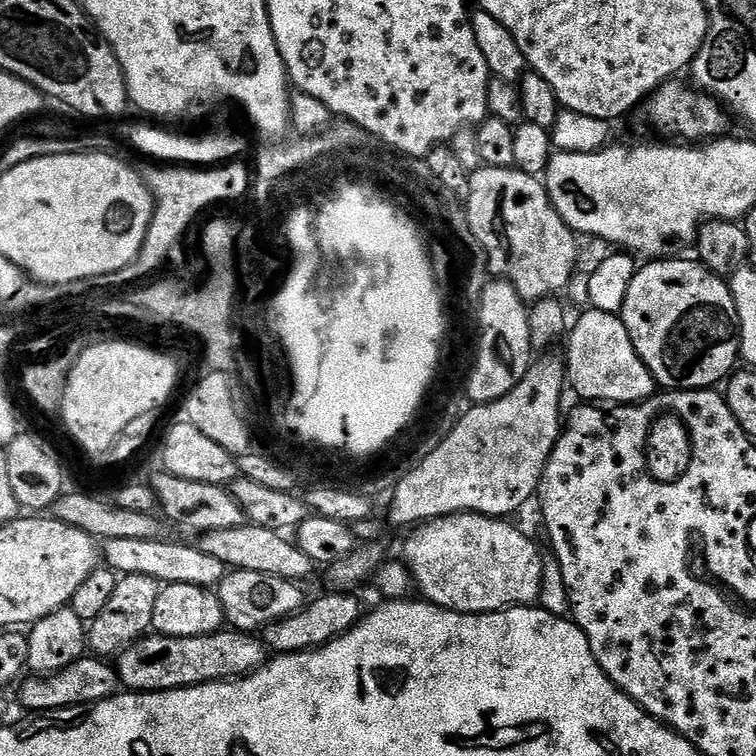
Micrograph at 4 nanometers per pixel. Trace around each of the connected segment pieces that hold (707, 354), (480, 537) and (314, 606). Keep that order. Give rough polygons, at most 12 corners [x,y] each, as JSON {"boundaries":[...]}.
{"boundaries":[[[695,259],[637,267],[618,313],[657,385],[717,387],[732,289]],[[507,519],[417,527],[403,563],[451,612],[535,605],[544,556]],[[325,591],[262,630],[277,656],[310,652],[360,623],[351,591]]]}

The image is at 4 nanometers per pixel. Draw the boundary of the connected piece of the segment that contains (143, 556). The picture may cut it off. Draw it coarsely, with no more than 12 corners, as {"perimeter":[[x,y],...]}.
{"perimeter":[[168,539],[103,541],[117,574],[215,589],[226,569]]}

